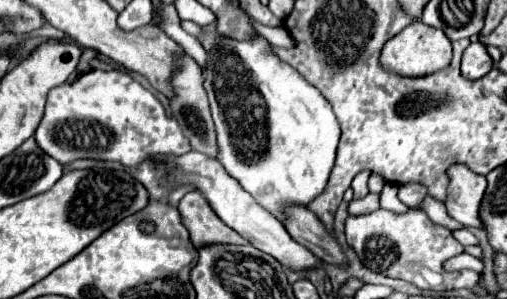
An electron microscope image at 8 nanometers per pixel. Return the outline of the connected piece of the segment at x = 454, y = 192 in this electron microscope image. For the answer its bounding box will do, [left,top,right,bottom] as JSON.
[445,164,487,228]

